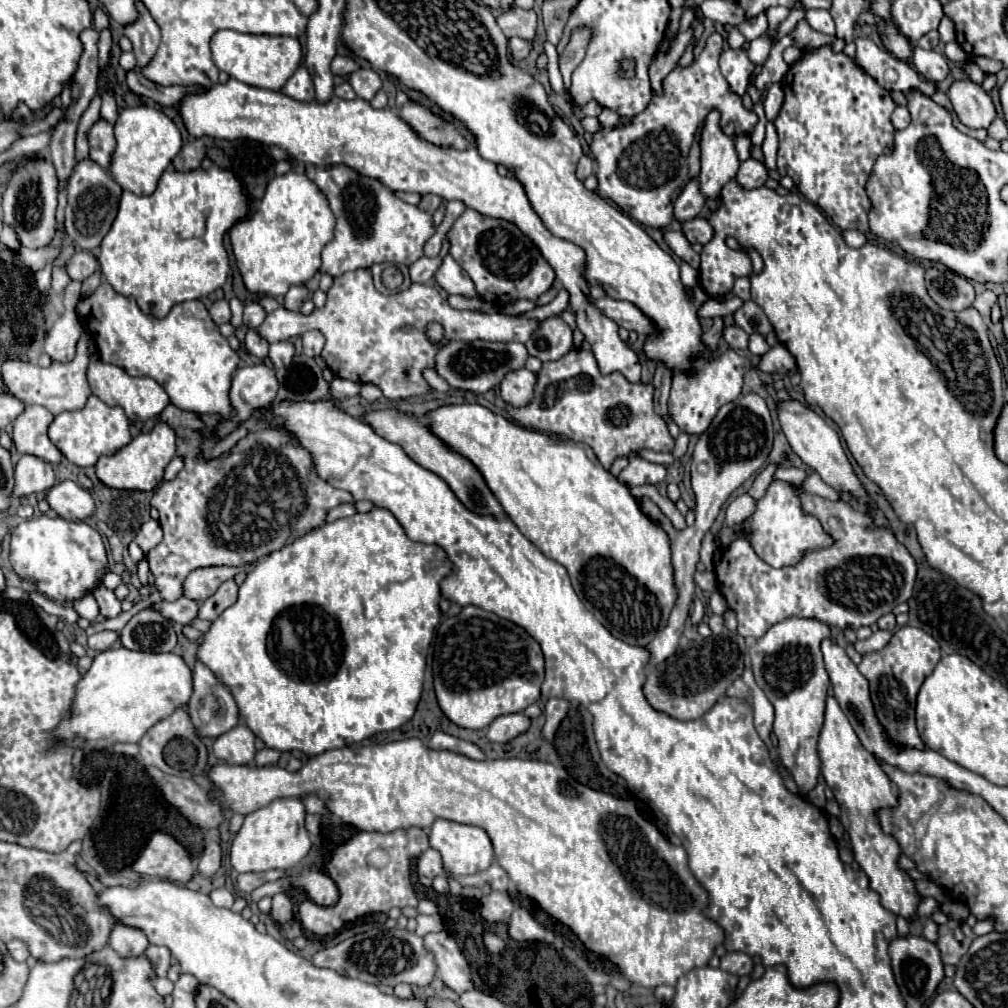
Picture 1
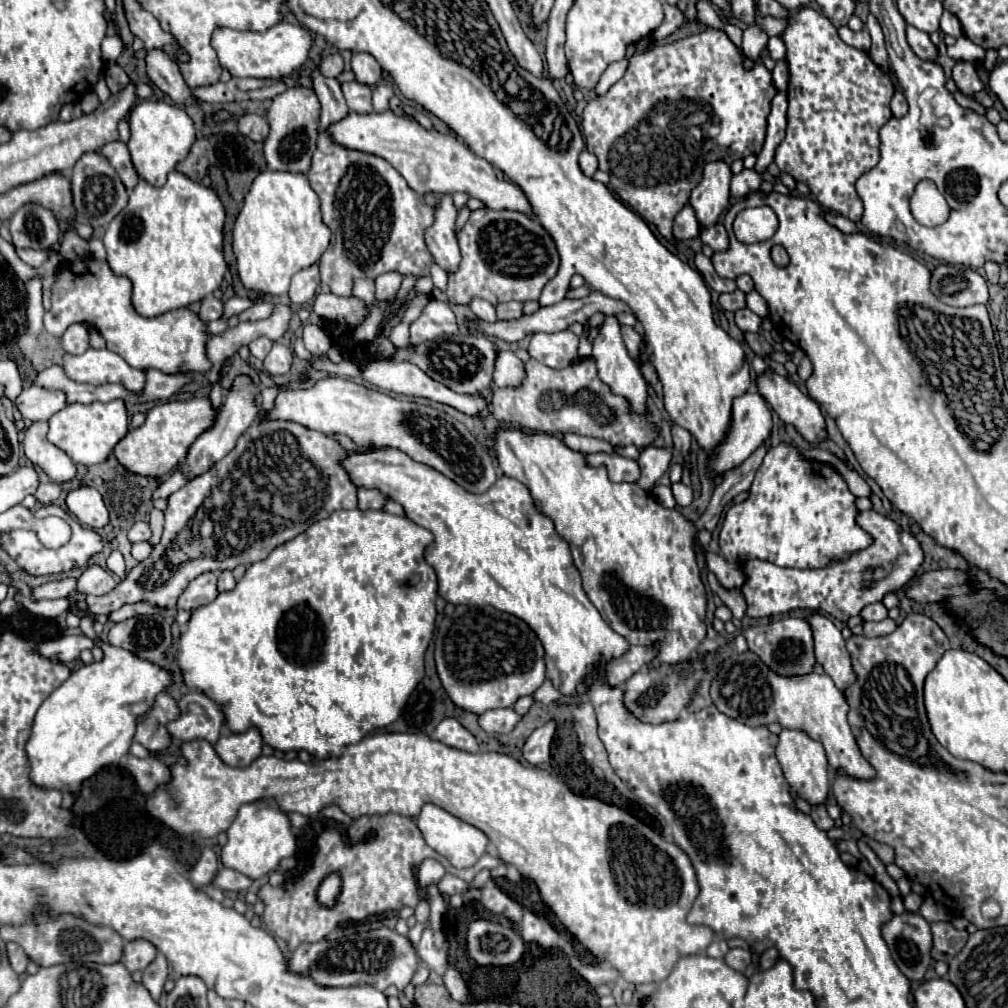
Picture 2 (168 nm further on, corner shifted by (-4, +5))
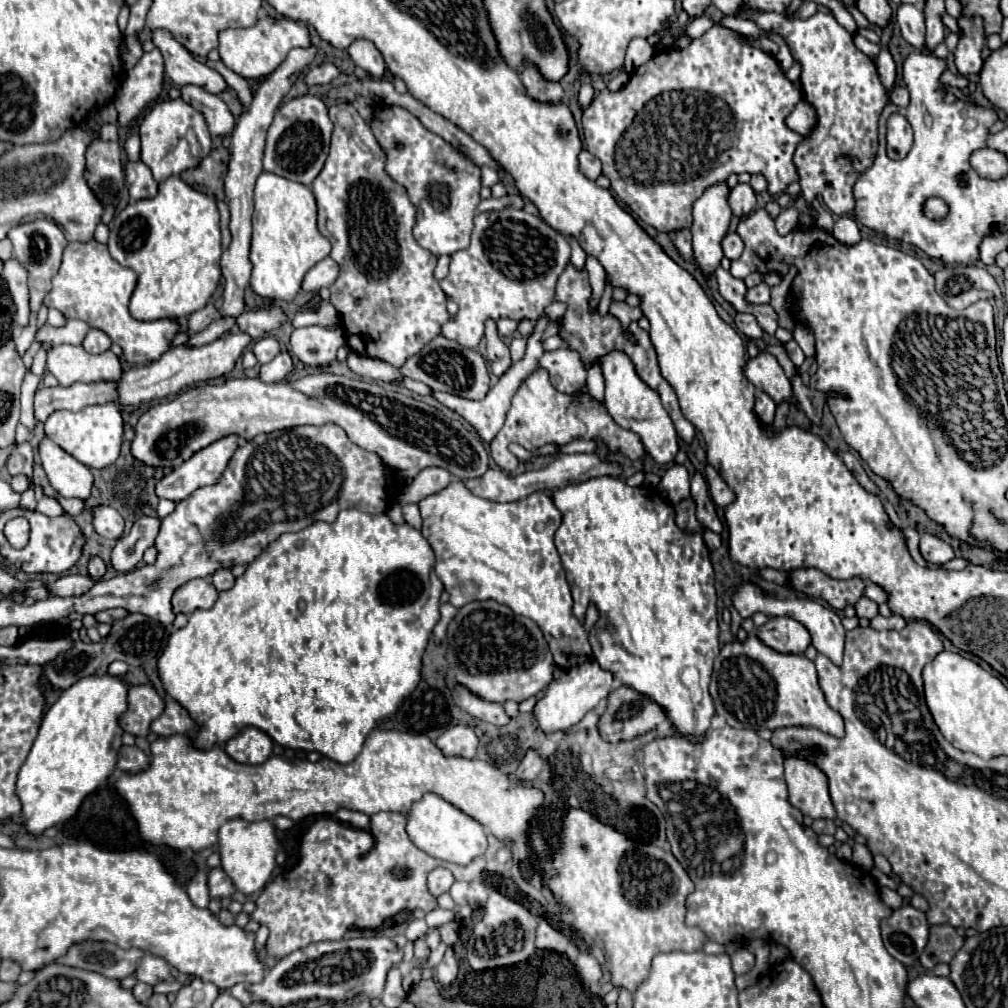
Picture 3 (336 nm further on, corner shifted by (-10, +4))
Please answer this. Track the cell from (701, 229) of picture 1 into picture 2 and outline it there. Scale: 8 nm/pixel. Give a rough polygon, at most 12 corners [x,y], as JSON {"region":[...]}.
{"region":[[721,222],[701,228],[699,238],[711,250],[727,250],[729,240]]}

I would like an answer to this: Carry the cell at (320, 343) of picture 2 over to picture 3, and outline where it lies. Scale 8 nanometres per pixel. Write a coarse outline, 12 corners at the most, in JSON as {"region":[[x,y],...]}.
{"region":[[303,327],[291,353],[307,367],[331,365],[343,329]]}

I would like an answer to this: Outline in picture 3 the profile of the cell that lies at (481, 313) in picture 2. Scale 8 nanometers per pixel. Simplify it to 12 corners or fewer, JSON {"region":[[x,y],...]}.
{"region":[[485,325],[487,359],[493,375],[511,367],[509,347],[499,339],[497,325]]}

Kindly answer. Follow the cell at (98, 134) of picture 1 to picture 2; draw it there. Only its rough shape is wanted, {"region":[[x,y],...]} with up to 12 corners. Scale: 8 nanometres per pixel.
{"region":[[107,142],[99,154],[109,160],[127,190],[137,184],[127,144]]}

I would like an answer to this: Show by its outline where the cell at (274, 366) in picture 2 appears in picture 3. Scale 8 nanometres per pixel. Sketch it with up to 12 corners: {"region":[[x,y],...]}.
{"region":[[287,351],[261,365],[259,379],[263,383],[283,381],[293,371]]}

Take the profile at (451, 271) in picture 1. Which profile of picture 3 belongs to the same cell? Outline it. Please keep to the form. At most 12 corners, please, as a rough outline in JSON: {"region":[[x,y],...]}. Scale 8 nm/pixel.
{"region":[[373,105],[385,173],[433,255],[469,247],[481,169],[399,105]]}

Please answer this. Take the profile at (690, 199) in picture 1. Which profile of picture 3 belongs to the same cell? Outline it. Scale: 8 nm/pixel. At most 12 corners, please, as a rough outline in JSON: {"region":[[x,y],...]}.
{"region":[[679,229],[673,245],[685,261],[693,261],[691,231]]}

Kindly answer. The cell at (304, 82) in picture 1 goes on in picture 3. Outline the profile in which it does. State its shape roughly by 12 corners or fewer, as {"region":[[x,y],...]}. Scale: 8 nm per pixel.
{"region":[[319,97],[283,103],[263,169],[311,187],[333,123]]}

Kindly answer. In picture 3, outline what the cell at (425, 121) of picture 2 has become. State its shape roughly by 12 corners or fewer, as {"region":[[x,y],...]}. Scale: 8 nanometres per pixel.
{"region":[[486,165],[481,169],[481,185],[492,187],[498,182],[496,171]]}

